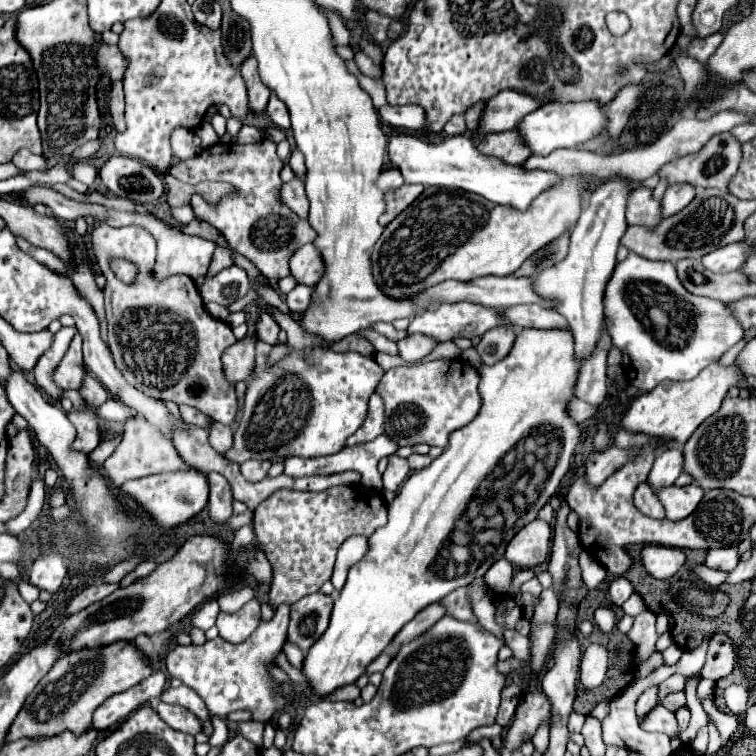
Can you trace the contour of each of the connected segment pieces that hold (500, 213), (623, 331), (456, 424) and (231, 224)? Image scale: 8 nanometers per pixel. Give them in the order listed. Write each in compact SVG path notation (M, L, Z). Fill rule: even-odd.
M566 178L538 196L526 212L514 212L514 208L490 204L482 196L428 186L384 228L374 244L374 280L386 296L402 300L450 278L468 282L488 274L510 276L538 248L574 226L582 212L584 196L586 188L580 184L580 178Z
M630 252L626 260L618 262L614 274L610 276L606 290L604 290L604 312L606 312L606 328L612 338L612 344L622 352L622 370L632 386L642 392L654 390L664 380L692 380L698 376L708 364L718 360L730 346L742 340L742 326L730 316L730 310L710 298L700 298L686 288L682 288L672 262L652 262L636 252ZM648 284L662 284L672 292L676 298L688 302L692 310L688 312L688 324L692 326L692 336L682 348L664 346L652 328L650 322L650 304L646 302L646 286Z
M422 334L400 340L400 356L408 364L388 370L376 388L386 404L386 434L400 446L416 446L422 442L428 446L446 446L450 432L472 422L480 410L478 372L462 360L422 362L434 346L436 342Z
M268 138L258 144L218 142L204 148L196 158L180 160L170 166L170 174L182 182L198 184L200 180L222 180L234 190L218 204L208 204L200 194L192 196L192 210L198 220L212 224L226 238L232 250L248 258L270 282L276 282L290 274L288 260L304 244L314 240L314 228L308 220L300 220L280 200L280 170L284 162L276 154L276 144Z

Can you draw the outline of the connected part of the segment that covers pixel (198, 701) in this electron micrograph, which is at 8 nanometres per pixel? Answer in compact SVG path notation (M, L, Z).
M178 686L178 688L168 688L162 694L162 702L170 702L170 704L180 704L184 708L188 708L190 712L194 712L202 724L204 724L204 732L212 734L212 724L208 720L208 708L204 704L204 700L188 686Z

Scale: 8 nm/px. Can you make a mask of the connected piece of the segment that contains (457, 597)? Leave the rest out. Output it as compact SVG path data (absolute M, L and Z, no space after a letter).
M456 588L454 592L450 592L450 596L444 598L444 604L448 608L448 614L458 618L458 620L470 620L470 622L478 622L474 612L470 610L468 600L464 598L464 588Z

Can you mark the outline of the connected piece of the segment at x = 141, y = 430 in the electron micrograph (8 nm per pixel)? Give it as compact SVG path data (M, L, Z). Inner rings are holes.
M142 416L132 418L126 422L126 432L124 440L118 444L118 448L112 452L112 456L104 462L104 474L110 478L112 486L122 486L126 480L142 478L148 474L160 474L160 472L176 472L176 470L186 470L186 462L180 458L176 452L174 444L160 434L158 428L150 426L148 420Z

